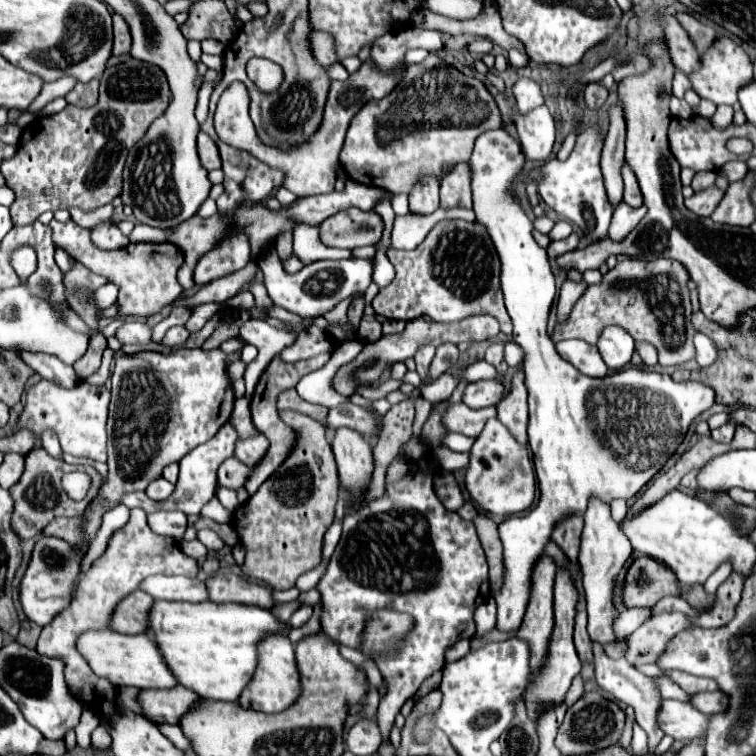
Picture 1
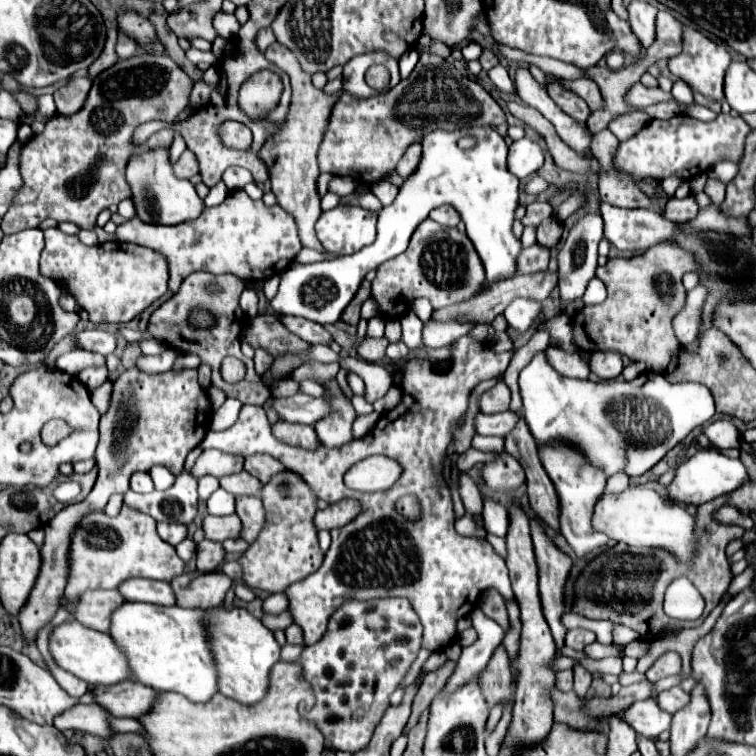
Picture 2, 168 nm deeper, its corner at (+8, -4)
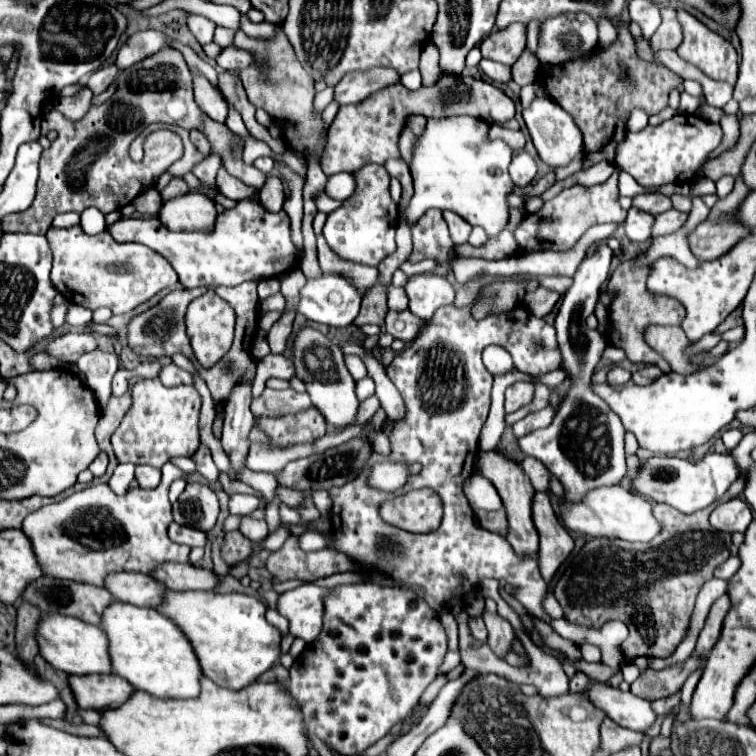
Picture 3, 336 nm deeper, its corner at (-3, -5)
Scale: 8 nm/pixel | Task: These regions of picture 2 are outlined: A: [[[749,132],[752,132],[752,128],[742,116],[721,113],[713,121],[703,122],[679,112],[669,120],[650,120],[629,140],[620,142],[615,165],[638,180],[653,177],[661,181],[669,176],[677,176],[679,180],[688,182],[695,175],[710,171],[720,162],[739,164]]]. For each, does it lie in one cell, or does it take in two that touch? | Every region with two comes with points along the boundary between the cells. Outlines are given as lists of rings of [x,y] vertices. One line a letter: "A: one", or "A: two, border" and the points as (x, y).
A: one

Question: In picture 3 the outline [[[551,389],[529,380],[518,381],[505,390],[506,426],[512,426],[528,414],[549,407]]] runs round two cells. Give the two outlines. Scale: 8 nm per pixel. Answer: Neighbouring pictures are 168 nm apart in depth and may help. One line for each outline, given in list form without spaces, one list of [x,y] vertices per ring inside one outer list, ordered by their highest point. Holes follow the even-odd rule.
[[[529,380],[518,381],[505,390],[505,412],[514,413],[534,399],[535,385]]]
[[[536,383],[534,399],[532,402],[526,406],[523,406],[523,408],[519,408],[514,413],[506,414],[506,426],[511,427],[515,422],[518,422],[525,416],[528,416],[528,414],[532,414],[532,412],[536,412],[537,410],[542,410],[543,408],[549,407],[550,396],[551,389]]]

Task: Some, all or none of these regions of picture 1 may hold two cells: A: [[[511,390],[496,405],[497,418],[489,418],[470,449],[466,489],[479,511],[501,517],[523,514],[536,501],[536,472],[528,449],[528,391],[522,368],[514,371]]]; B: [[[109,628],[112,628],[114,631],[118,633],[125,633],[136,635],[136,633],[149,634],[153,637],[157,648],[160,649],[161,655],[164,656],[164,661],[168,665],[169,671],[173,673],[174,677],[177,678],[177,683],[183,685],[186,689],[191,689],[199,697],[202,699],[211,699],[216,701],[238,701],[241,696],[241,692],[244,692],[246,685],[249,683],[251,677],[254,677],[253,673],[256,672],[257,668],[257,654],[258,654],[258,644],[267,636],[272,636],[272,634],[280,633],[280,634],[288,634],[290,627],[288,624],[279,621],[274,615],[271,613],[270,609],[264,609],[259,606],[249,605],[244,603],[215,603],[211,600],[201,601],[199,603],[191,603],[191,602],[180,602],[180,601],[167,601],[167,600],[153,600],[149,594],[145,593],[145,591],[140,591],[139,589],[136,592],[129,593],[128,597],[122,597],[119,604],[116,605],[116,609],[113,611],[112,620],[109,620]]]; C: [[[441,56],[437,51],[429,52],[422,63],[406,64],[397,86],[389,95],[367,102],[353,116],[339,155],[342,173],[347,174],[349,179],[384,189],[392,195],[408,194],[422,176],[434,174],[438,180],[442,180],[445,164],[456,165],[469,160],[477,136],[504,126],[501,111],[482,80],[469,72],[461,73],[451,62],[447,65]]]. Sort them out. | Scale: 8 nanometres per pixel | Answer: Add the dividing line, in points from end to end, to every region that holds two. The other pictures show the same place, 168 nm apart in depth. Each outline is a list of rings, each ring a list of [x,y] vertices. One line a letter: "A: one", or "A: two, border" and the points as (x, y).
A: two, border (498, 417), (498, 420), (512, 436), (527, 448)
B: two, border (155, 601), (149, 609), (147, 616), (149, 633)
C: one

